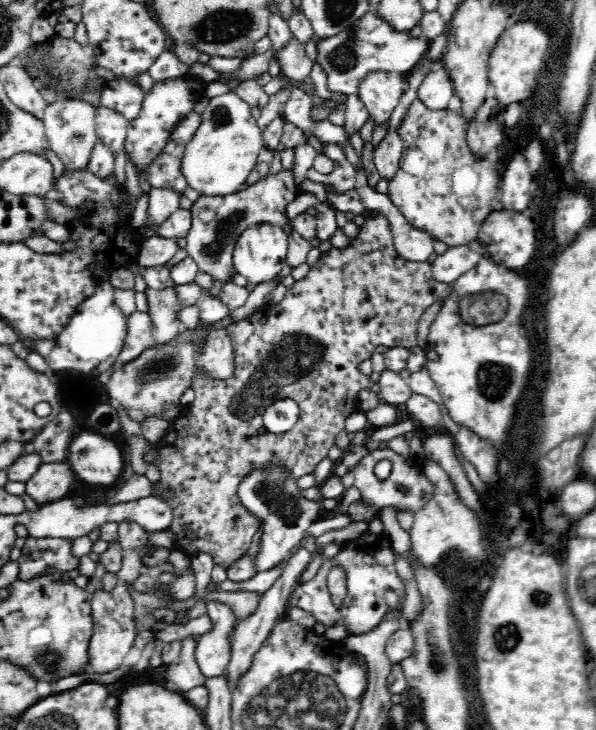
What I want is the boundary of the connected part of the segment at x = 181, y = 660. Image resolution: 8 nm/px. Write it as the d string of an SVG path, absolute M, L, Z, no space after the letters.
M187 637L181 642L181 652L176 664L168 664L160 672L162 686L166 690L176 690L184 694L193 686L204 684L205 674L201 671L195 657L195 640Z

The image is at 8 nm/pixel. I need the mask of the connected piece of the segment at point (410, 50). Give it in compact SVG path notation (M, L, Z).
M374 12L348 25L338 36L320 38L316 43L314 64L322 66L328 77L326 86L330 92L354 94L358 82L369 70L394 70L409 75L429 49L428 39L409 38L407 32L395 32L388 23L379 20Z

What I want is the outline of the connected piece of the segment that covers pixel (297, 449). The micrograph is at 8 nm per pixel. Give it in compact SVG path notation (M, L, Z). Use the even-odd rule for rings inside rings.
M370 212L364 214L364 224L358 227L358 232L353 236L350 236L350 242L346 248L335 248L332 246L326 252L321 252L320 258L315 264L309 269L308 274L301 280L296 281L290 289L287 290L284 298L276 303L260 306L250 316L246 318L238 318L233 320L231 324L228 324L224 329L226 335L230 337L230 343L232 343L232 355L234 355L234 370L230 376L226 378L216 378L212 376L203 366L196 366L194 372L192 372L192 378L190 378L191 388L195 392L194 400L187 404L183 408L183 413L176 418L167 430L167 438L163 438L157 442L157 455L158 460L156 465L160 470L160 478L152 484L152 497L163 500L164 503L172 511L172 519L170 525L164 530L168 530L174 538L173 548L177 551L183 552L187 557L192 560L199 554L210 554L212 556L212 562L215 566L220 566L228 572L237 560L240 560L244 556L245 552L250 548L250 542L254 538L254 534L258 532L258 527L261 526L263 519L257 515L257 512L252 512L246 505L242 503L238 490L240 490L240 483L252 473L260 471L267 475L272 471L276 471L280 477L284 479L290 479L290 481L296 482L298 478L302 476L312 475L314 468L317 464L320 464L322 460L328 458L329 450L336 446L334 438L339 432L344 430L344 424L346 420L356 414L356 412L362 411L360 408L360 400L358 394L363 388L368 388L372 385L369 377L364 375L358 364L367 358L371 358L372 352L378 345L384 345L386 347L402 347L405 349L411 349L418 346L416 343L416 333L418 319L427 308L430 308L432 304L436 302L443 302L454 295L456 297L457 312L460 319L466 321L469 325L482 326L494 324L500 322L502 318L506 316L506 308L508 308L508 298L506 294L501 292L492 292L492 290L486 290L485 292L476 292L468 295L461 295L458 299L458 294L455 294L454 285L451 282L437 281L431 273L429 264L413 264L410 261L404 260L396 249L392 247L392 233L389 220L379 212ZM276 399L286 400L292 399L296 401L298 405L298 416L296 416L296 422L290 430L286 432L270 432L263 425L263 414L264 411L272 404L275 403Z

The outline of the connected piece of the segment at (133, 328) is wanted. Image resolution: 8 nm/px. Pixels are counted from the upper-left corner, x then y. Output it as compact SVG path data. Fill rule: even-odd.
M136 311L127 316L124 346L116 358L120 364L136 360L140 354L152 347L152 321L148 312Z

